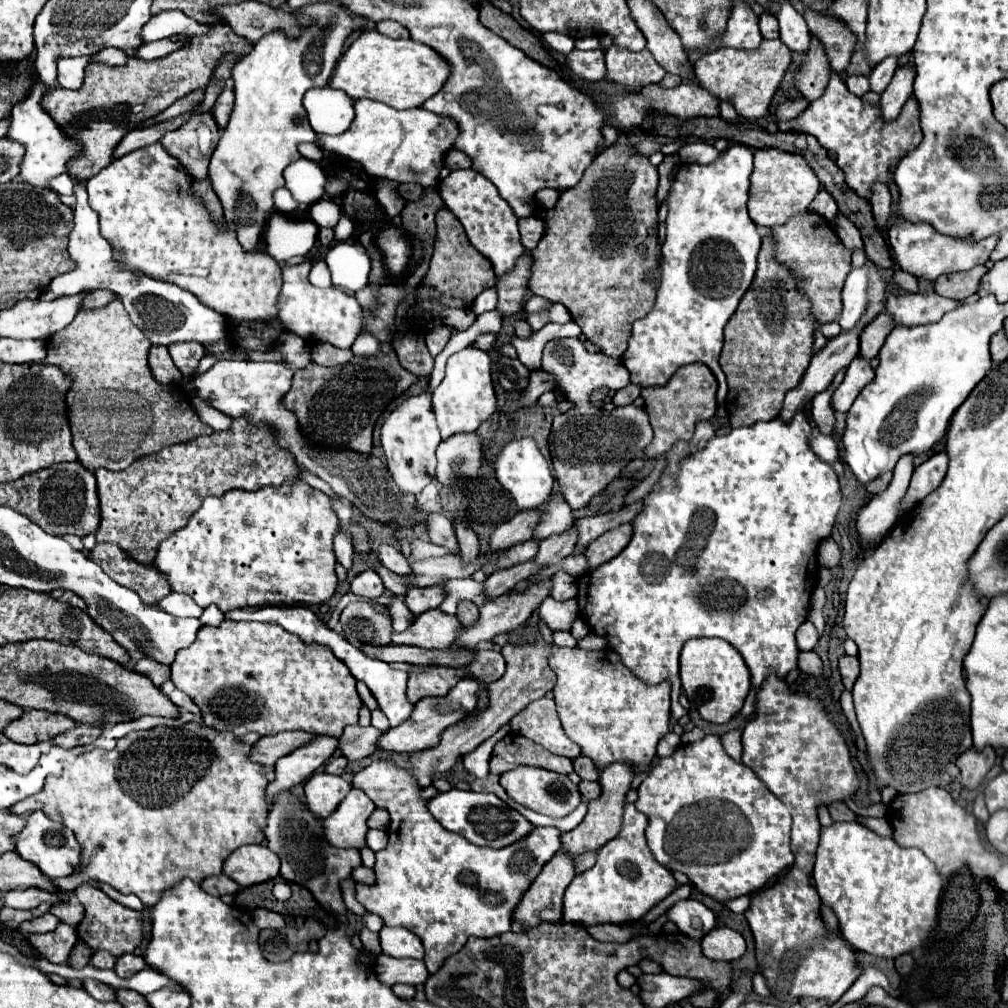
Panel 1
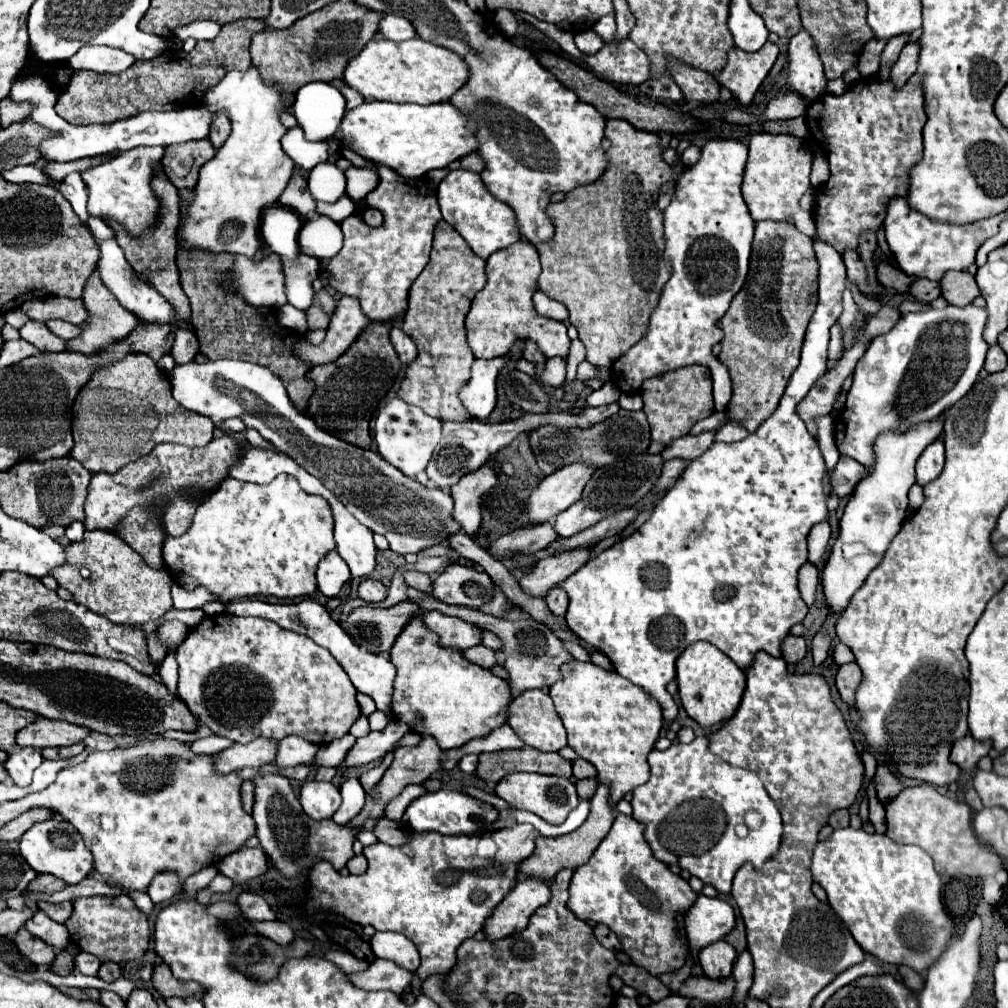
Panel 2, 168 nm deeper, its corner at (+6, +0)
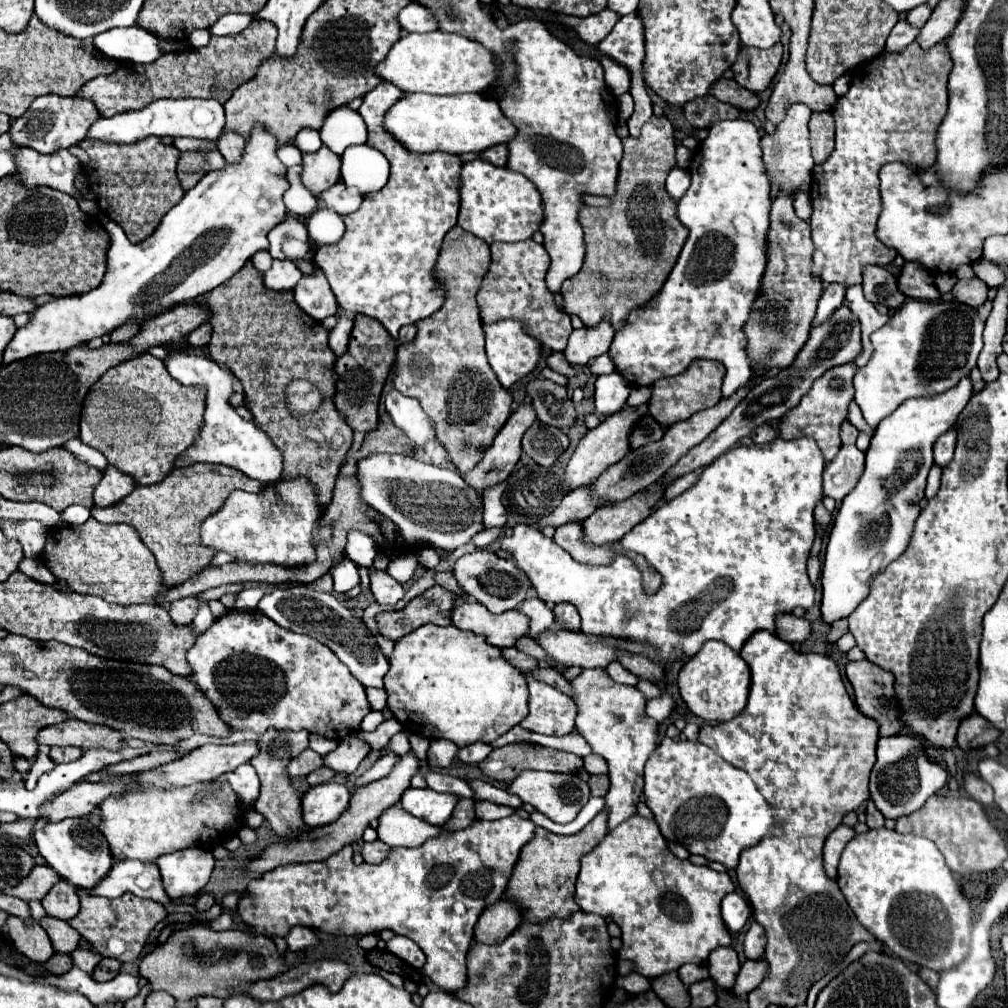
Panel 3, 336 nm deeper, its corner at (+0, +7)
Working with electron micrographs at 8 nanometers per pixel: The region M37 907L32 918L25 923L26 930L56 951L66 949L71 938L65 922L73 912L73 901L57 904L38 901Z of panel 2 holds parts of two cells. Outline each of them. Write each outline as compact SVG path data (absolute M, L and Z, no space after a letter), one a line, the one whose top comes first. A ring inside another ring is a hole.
M38 901L37 907L51 920L56 921L57 924L65 924L73 912L73 901L61 903L48 903L46 901Z
M39 909L32 918L26 921L25 927L33 936L40 938L56 951L66 949L71 942L66 925L57 924L56 921L51 920Z

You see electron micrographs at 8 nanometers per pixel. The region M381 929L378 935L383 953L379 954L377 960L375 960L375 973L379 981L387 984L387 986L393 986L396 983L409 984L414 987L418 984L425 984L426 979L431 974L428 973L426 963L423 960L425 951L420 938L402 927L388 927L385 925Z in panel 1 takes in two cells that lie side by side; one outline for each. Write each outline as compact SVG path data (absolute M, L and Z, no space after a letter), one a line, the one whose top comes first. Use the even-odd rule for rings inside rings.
M383 926L378 932L383 953L397 959L423 959L424 946L416 934L402 927Z
M385 953L379 954L375 960L375 973L387 986L401 983L414 987L425 984L431 975L423 959L397 959Z

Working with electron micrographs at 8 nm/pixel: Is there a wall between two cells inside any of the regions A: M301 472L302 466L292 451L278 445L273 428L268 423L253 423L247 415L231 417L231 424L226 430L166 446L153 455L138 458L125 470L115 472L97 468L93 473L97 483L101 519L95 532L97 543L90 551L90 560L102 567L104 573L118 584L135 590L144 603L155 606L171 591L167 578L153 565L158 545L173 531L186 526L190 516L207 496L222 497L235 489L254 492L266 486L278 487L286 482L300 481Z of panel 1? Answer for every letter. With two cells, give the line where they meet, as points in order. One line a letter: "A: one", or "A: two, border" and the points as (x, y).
A: two, border (97, 543), (114, 543), (139, 563), (153, 565)

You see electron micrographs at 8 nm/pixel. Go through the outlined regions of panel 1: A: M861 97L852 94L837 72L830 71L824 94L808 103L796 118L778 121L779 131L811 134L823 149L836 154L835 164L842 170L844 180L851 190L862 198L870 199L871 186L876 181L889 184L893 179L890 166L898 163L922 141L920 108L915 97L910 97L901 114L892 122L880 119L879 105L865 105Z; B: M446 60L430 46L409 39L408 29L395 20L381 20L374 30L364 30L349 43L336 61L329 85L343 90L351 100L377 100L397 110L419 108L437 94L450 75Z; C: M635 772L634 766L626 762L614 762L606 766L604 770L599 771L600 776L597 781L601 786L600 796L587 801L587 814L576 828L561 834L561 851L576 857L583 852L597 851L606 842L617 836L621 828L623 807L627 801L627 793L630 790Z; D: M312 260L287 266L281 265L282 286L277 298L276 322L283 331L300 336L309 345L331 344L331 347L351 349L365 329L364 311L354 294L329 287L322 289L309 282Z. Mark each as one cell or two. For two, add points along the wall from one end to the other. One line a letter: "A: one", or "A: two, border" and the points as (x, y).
A: one
B: two, border (374, 29), (390, 38), (408, 39)
C: one
D: one

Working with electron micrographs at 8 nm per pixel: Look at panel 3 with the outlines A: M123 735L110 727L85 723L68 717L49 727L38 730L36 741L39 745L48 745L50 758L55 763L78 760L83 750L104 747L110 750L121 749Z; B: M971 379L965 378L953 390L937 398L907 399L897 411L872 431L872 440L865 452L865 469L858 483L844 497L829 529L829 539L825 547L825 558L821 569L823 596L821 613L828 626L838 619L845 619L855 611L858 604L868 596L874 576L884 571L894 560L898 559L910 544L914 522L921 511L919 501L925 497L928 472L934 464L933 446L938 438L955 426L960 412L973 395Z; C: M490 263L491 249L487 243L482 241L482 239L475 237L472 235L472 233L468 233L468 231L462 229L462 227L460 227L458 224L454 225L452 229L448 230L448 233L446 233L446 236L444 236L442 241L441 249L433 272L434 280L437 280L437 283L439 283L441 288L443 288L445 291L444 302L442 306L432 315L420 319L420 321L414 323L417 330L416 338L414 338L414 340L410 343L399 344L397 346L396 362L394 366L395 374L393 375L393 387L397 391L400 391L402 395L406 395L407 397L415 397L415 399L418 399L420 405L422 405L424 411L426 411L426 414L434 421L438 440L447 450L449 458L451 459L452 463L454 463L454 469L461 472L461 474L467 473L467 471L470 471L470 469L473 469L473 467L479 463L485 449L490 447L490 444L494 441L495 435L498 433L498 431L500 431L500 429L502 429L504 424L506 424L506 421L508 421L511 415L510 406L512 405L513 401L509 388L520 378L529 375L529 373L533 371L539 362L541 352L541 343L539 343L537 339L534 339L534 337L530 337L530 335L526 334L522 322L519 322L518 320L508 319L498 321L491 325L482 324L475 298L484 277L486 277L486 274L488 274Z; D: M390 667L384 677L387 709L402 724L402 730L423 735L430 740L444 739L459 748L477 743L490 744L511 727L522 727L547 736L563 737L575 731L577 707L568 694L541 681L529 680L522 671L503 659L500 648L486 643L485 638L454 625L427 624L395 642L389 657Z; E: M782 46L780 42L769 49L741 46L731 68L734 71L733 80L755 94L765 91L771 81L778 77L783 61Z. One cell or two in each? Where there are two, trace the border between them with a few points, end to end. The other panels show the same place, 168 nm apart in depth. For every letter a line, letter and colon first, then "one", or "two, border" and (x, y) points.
A: two, border (51, 748), (54, 745), (70, 745), (83, 749)
B: one
C: two, border (483, 325), (483, 350), (487, 362), (498, 382), (508, 390)
D: two, border (528, 679), (526, 681), (528, 710), (519, 724)
E: one

